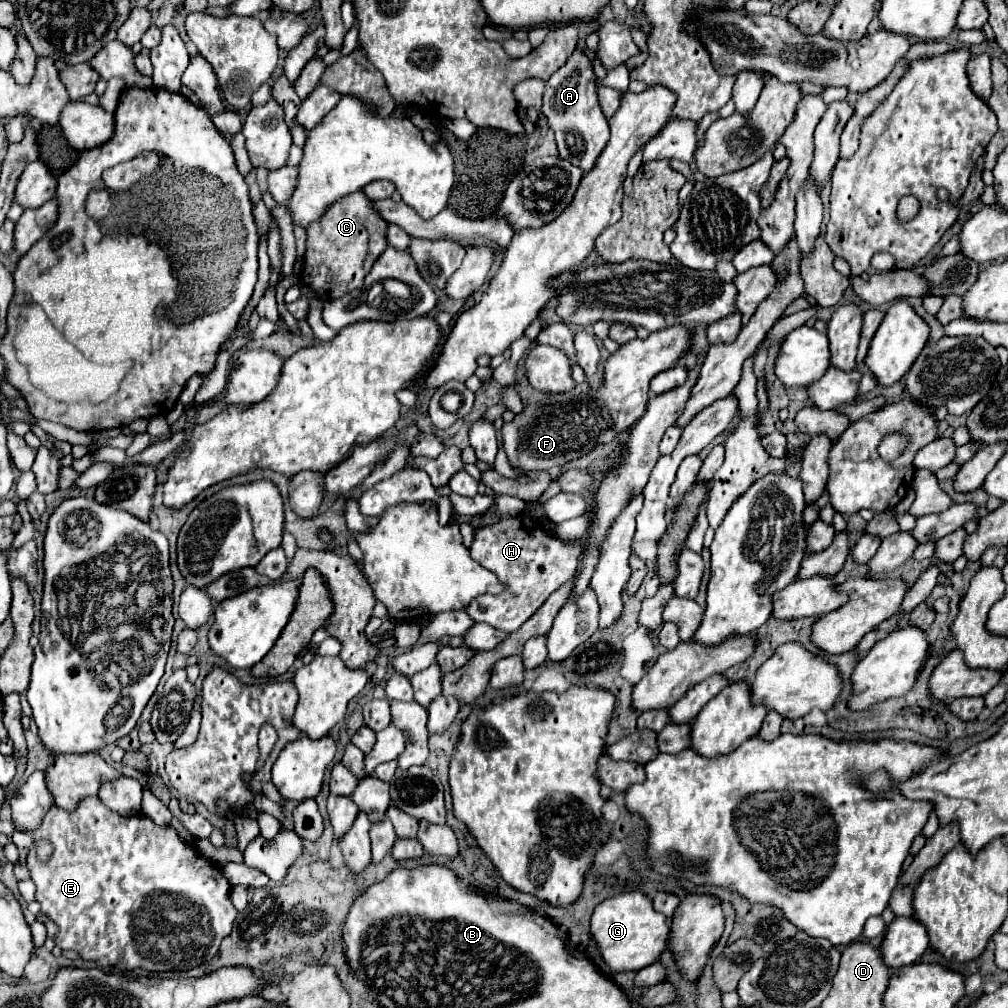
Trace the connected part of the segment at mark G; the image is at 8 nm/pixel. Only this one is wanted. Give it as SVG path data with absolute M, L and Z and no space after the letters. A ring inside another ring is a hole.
M640 891L620 893L602 901L592 915L592 937L612 971L640 971L660 959L668 945L670 927L662 913L654 911L652 899Z

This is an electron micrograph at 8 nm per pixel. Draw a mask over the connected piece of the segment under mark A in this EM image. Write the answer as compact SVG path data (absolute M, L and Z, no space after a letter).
M576 47L570 59L548 79L542 111L556 135L560 157L574 163L576 167L582 167L582 171L590 171L596 163L596 157L610 139L610 131L608 121L598 105L598 79L594 65L582 49Z

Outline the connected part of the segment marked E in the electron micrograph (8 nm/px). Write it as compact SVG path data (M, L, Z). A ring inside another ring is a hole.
M86 797L78 805L78 809L72 811L72 813L68 813L68 811L54 805L46 813L46 817L44 817L44 821L40 825L40 831L34 833L34 839L36 841L46 839L54 847L48 861L40 861L36 857L36 851L32 849L30 855L28 855L28 869L30 869L32 881L36 885L36 901L42 905L42 913L46 913L60 929L56 939L54 939L60 949L72 949L72 951L80 953L82 959L86 959L86 961L106 959L108 965L118 969L118 971L132 971L136 967L146 969L146 971L156 971L156 973L160 973L160 971L188 971L188 969L194 969L194 967L198 967L202 963L208 963L216 955L216 951L220 947L220 941L224 937L228 937L230 931L232 931L232 923L234 923L238 911L234 909L234 905L230 901L230 883L222 875L220 867L216 867L210 859L202 857L192 845L186 845L182 839L178 839L176 831L170 825L160 827L160 825L152 823L146 815L122 817L122 815L110 811L106 805L102 805L98 797Z

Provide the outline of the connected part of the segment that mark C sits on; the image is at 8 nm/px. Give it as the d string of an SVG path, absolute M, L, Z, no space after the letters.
M356 191L346 195L330 211L306 229L306 253L304 253L304 267L302 267L302 283L308 285L320 299L336 299L362 287L364 277L370 273L376 259L388 247L386 243L386 227L388 223L378 215L372 207L372 201L362 193Z

